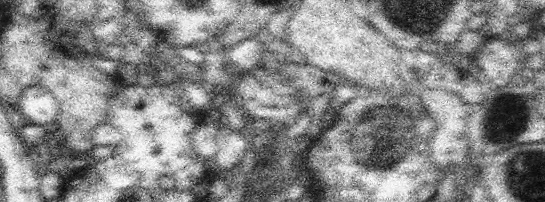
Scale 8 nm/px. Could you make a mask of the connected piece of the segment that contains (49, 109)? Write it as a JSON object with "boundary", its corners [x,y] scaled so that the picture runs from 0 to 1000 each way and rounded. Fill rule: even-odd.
{"boundary":[[[59,421],[46,441],[29,535],[51,609],[77,624],[90,658],[108,634],[110,540],[103,480],[77,421]]]}

